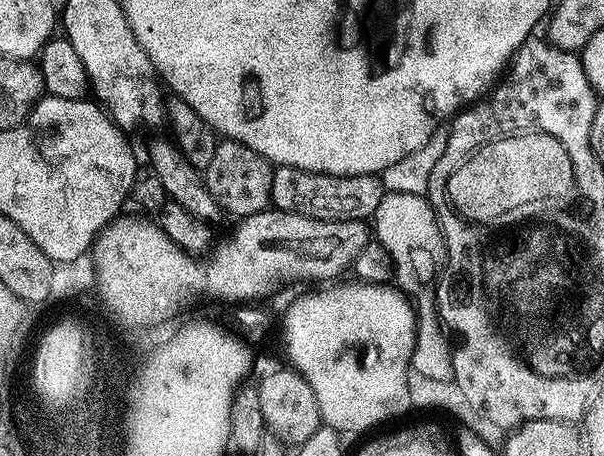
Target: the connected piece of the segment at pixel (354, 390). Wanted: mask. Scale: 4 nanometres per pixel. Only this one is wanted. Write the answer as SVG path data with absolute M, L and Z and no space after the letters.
M339 281L325 288L314 288L311 294L299 293L296 304L292 304L290 310L292 320L288 328L290 358L298 361L304 381L310 385L321 425L340 433L360 428L361 422L369 424L372 420L376 421L381 413L376 402L402 393L408 382L406 370L408 374L414 341L418 338L415 307L401 289L390 284L377 286L372 282L353 281Z

